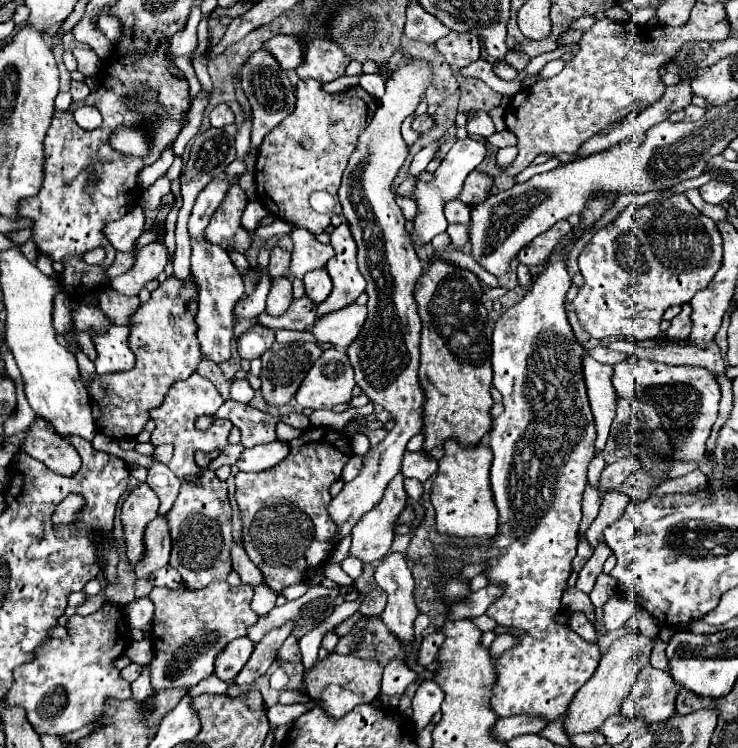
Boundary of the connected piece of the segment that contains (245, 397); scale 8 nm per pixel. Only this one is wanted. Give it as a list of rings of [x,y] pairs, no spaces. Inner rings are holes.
[[[234,381],[234,383],[232,383],[232,399],[234,399],[234,401],[250,403],[252,397],[254,397],[254,389],[250,387],[248,381]]]

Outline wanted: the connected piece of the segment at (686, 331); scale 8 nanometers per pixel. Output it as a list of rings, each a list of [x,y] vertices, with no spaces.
[[[684,303],[680,315],[676,315],[676,317],[672,319],[672,325],[670,325],[670,329],[668,329],[668,335],[672,335],[672,341],[674,341],[674,343],[680,343],[680,341],[684,341],[684,339],[690,335],[690,331],[692,331],[690,313],[692,313],[690,303]]]

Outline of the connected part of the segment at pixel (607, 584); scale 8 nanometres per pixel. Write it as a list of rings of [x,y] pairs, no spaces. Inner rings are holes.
[[[602,573],[590,593],[590,599],[594,603],[594,607],[604,607],[604,603],[614,595],[616,591],[616,581],[612,579],[612,575],[606,575]]]

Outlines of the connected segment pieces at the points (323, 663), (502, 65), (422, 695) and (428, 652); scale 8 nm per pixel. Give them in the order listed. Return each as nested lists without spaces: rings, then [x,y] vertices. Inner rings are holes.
[[[330,653],[328,659],[318,659],[310,673],[304,673],[304,687],[312,701],[320,699],[318,705],[328,711],[330,717],[344,717],[360,703],[372,703],[380,693],[382,665],[376,659],[360,659],[354,655]]]
[[[502,59],[494,63],[494,73],[496,73],[500,79],[506,79],[506,81],[516,79],[516,75],[518,75],[518,73],[516,73],[516,71],[506,63],[506,61],[502,61]]]
[[[426,679],[420,683],[414,699],[412,699],[412,709],[414,709],[414,715],[412,715],[412,723],[414,727],[420,731],[428,725],[428,721],[432,719],[432,715],[436,711],[440,711],[440,703],[444,699],[444,693],[440,689],[438,683]]]
[[[430,633],[424,637],[421,643],[420,653],[418,653],[418,663],[420,665],[430,665],[440,649],[440,645],[444,643],[444,633]]]

